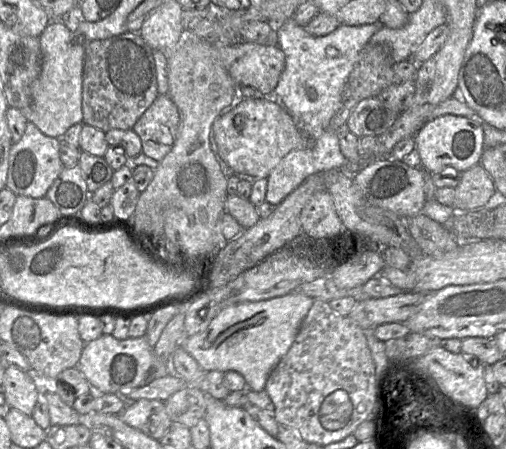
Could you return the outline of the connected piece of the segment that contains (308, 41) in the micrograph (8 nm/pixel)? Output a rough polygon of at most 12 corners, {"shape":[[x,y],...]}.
{"shape":[[275,26],[274,92],[307,149],[267,177],[277,207],[309,176],[348,166],[330,121],[380,26]]}

